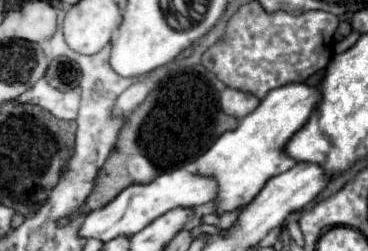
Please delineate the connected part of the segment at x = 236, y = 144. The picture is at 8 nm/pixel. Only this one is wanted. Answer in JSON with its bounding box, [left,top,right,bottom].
[196,83,320,213]

